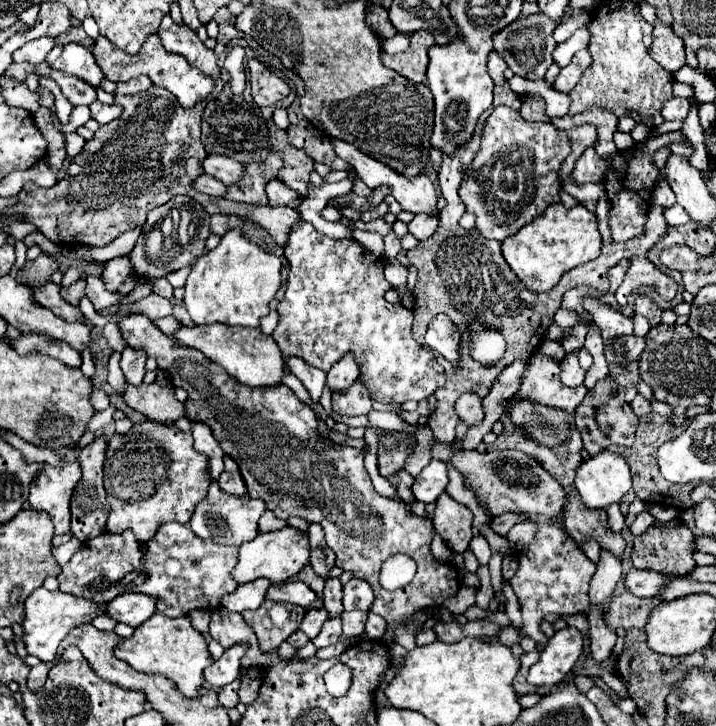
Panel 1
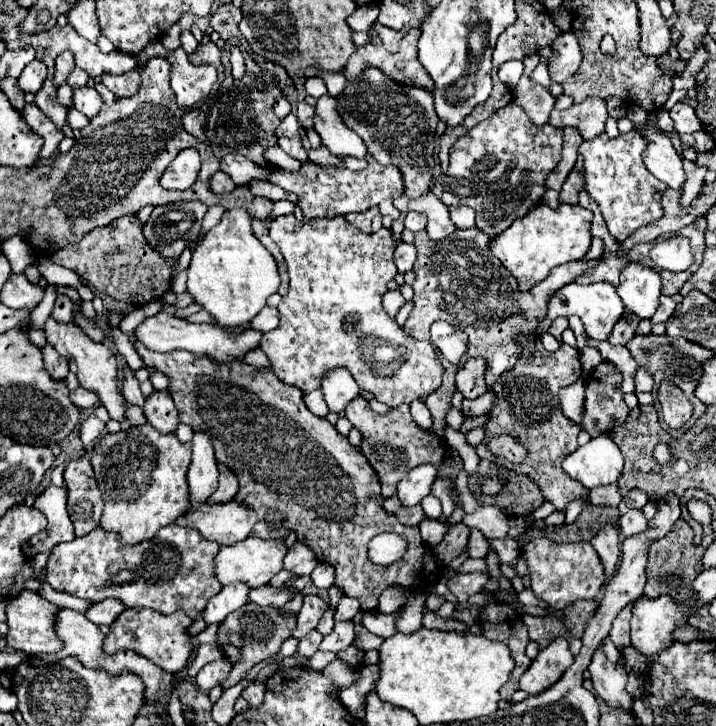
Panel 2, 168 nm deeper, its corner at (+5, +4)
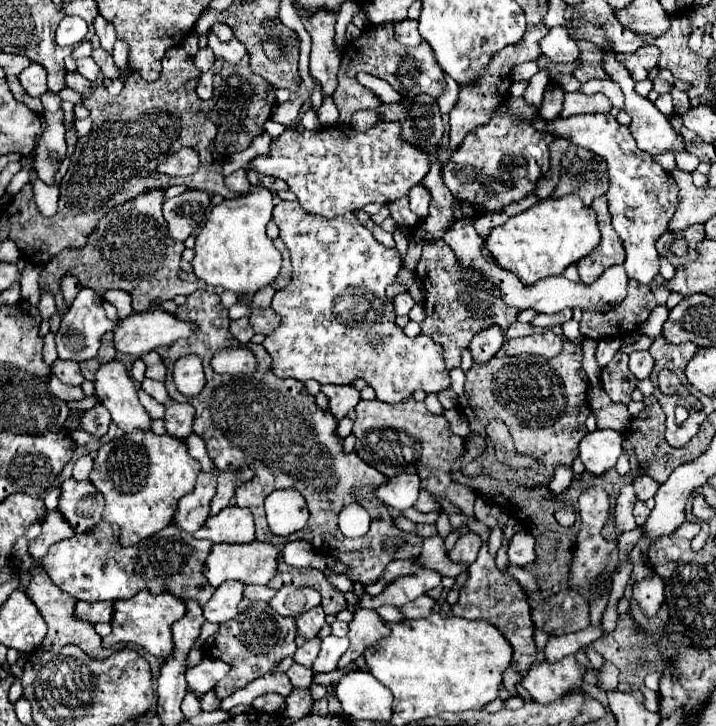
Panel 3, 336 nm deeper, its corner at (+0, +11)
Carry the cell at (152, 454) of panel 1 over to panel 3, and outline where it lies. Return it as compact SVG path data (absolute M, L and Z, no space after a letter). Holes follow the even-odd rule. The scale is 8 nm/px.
M134 431L100 447L94 459L94 469L90 473L90 483L104 495L106 507L102 519L120 527L120 545L136 545L138 541L170 525L180 497L188 495L194 489L198 473L200 463L194 457L190 457L184 441L170 435L154 435L152 431Z

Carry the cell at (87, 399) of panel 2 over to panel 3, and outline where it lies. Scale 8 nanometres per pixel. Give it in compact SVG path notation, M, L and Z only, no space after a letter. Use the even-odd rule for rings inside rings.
M50 375L50 389L52 393L62 399L62 401L70 401L70 399L82 399L84 393L80 387L70 387L70 385L64 385L62 381L56 379L56 375Z

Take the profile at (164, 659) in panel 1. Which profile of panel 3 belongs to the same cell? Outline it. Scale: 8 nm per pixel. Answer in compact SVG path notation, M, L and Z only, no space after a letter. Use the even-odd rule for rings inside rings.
M140 591L136 597L130 597L128 601L114 601L114 613L112 613L112 635L102 639L102 647L112 647L116 643L136 643L150 651L156 657L168 657L174 649L172 641L172 623L182 619L186 613L184 601L172 597L170 593L148 593Z

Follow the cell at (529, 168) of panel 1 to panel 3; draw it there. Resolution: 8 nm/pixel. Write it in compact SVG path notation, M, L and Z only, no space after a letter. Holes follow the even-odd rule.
M520 97L510 103L504 117L490 119L490 123L478 127L464 139L464 143L452 153L448 165L442 169L444 185L456 199L480 207L484 205L486 211L500 211L502 207L520 201L534 191L536 181L550 167L548 145L554 141L554 135L532 129L530 117L536 113L538 111L526 105ZM514 117L522 117L522 121L516 121Z

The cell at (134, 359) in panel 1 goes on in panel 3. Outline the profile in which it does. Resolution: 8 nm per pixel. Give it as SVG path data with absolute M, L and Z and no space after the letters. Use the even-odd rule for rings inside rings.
M142 389L138 391L138 397L140 397L140 403L146 407L146 411L150 413L152 419L164 419L164 405L158 403L156 399L152 399L148 393L144 393Z

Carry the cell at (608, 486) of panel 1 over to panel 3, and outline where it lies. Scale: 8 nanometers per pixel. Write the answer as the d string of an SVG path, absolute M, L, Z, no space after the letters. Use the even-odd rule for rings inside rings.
M614 429L588 431L580 441L580 459L584 467L594 475L604 475L616 465L622 453L622 433Z

